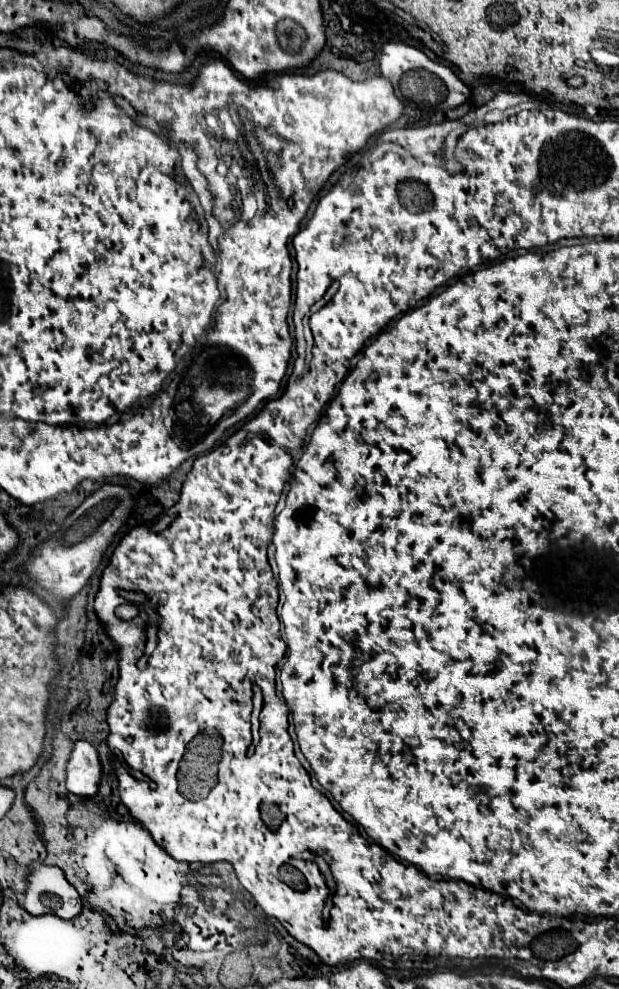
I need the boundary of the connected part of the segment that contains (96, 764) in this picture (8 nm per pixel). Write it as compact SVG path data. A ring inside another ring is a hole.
M84 740L76 742L66 768L66 788L76 796L88 798L98 792L100 780L102 764L96 748Z

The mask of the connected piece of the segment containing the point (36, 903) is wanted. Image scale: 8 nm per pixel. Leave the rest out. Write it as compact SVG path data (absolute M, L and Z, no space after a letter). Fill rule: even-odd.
M34 864L28 876L24 908L34 916L54 914L72 920L82 912L82 900L58 866Z

